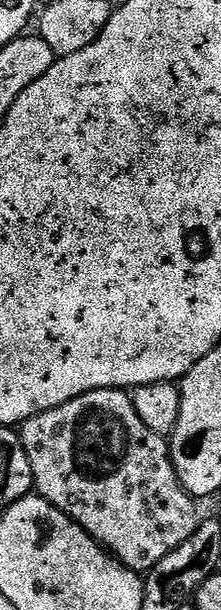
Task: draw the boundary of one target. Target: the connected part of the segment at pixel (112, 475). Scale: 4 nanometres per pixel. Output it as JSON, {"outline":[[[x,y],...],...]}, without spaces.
{"outline":[[[102,388],[93,390],[89,394],[81,394],[53,410],[29,418],[18,429],[18,433],[25,446],[25,454],[29,454],[29,466],[33,466],[34,491],[43,500],[48,500],[50,504],[57,506],[57,510],[61,510],[67,517],[74,520],[77,526],[85,529],[102,548],[106,548],[126,568],[146,574],[153,566],[157,566],[157,562],[161,562],[161,558],[165,558],[165,554],[173,554],[173,550],[177,550],[177,546],[181,546],[181,542],[189,542],[189,538],[193,538],[201,519],[199,508],[195,505],[198,504],[196,497],[190,496],[185,490],[185,486],[181,486],[181,482],[177,478],[177,470],[171,461],[171,445],[168,437],[153,434],[153,430],[149,430],[149,426],[145,426],[145,422],[141,422],[130,395],[124,389]]]}

